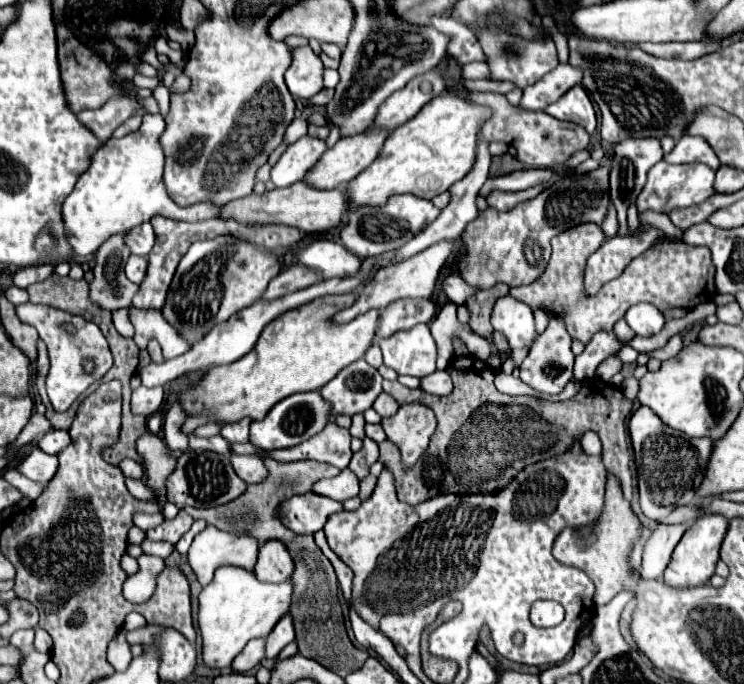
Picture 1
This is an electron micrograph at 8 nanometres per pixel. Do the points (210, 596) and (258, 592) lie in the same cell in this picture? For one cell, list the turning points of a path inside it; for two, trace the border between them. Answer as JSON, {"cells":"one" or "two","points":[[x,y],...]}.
{"cells":"one","points":[[234,598]]}

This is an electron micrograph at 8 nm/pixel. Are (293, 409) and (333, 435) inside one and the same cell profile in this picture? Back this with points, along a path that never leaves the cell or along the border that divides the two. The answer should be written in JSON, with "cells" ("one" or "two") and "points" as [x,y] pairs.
{"cells":"two","points":[[281,449],[303,444],[303,441],[308,441],[317,433],[322,432],[326,428],[327,423],[330,423],[332,420]]}

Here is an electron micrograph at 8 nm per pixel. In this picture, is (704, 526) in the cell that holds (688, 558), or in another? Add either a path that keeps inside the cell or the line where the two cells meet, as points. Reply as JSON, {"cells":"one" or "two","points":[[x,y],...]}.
{"cells":"one","points":[[700,542]]}

